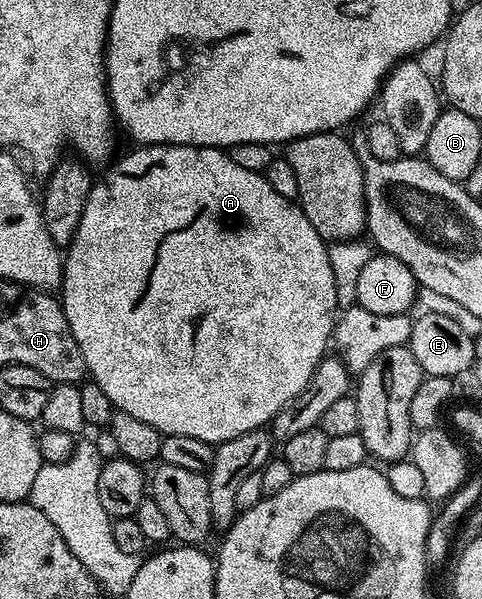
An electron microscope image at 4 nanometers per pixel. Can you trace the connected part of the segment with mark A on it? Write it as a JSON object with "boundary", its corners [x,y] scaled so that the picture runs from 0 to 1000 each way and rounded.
{"boundary":[[[290,244],[274,249],[282,250],[270,252],[259,264],[245,265],[247,262],[243,262],[222,279],[226,284],[218,287],[216,299],[193,309],[185,331],[178,334],[176,352],[170,354],[168,372],[162,374],[149,404],[137,412],[137,429],[131,432],[129,486],[133,484],[133,491],[129,489],[129,509],[133,526],[145,541],[145,554],[154,554],[154,568],[162,568],[162,581],[170,581],[170,594],[178,601],[178,614],[183,616],[183,631],[199,638],[203,648],[212,648],[212,654],[220,654],[220,661],[228,661],[241,684],[261,688],[270,694],[286,694],[286,701],[311,708],[330,718],[334,726],[402,728],[402,735],[454,741],[469,735],[485,735],[485,728],[502,728],[521,718],[554,713],[595,671],[610,668],[610,661],[618,661],[637,648],[651,614],[660,614],[660,608],[676,596],[678,584],[672,583],[678,578],[683,583],[685,566],[693,558],[693,533],[701,524],[693,447],[685,447],[685,427],[680,426],[683,406],[674,404],[668,394],[660,394],[660,387],[651,387],[651,374],[643,374],[643,367],[635,367],[622,342],[593,327],[577,327],[577,321],[568,321],[568,314],[560,314],[548,290],[517,287],[512,280],[500,280],[494,274],[485,274],[479,255],[467,254],[463,249],[446,244]]]}

